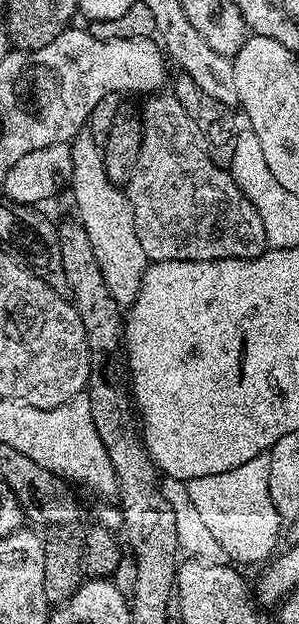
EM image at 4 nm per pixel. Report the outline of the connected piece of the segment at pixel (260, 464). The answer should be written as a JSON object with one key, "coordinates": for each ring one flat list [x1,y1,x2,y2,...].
{"coordinates":[[270,454,253,457,229,473,217,473,209,477,186,480,190,500,214,540,228,553,236,564,259,563,263,565,276,554,281,520,269,497]]}

